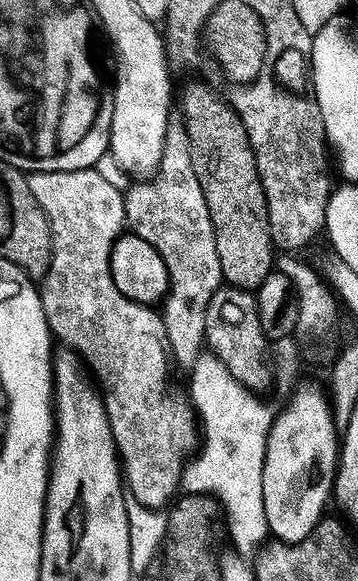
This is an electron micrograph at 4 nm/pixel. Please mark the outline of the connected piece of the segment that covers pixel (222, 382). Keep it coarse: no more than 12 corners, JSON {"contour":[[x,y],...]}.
{"contour":[[211,352],[190,367],[202,442],[182,484],[266,538],[273,411]]}

